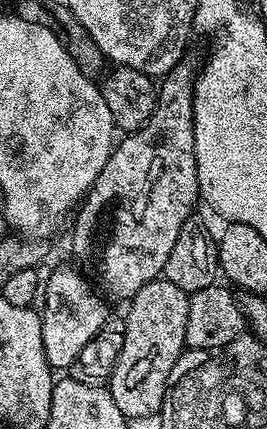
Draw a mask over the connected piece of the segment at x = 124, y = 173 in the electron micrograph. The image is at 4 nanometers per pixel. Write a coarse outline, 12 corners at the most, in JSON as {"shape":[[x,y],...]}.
{"shape":[[198,66],[114,144],[73,253],[110,302],[164,274],[199,205]]}

